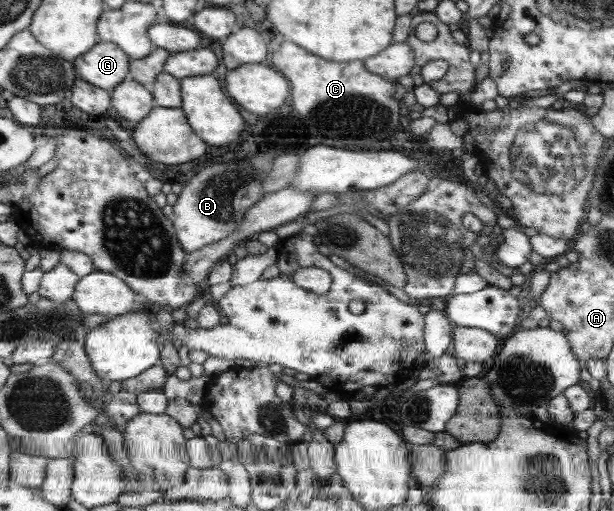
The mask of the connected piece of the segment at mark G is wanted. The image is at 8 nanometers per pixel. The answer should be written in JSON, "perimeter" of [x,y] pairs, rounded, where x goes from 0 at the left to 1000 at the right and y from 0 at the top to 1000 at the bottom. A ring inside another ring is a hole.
{"perimeter":[[[161,80],[119,121],[129,151],[164,174],[184,178],[212,153],[213,114],[184,82]]]}

